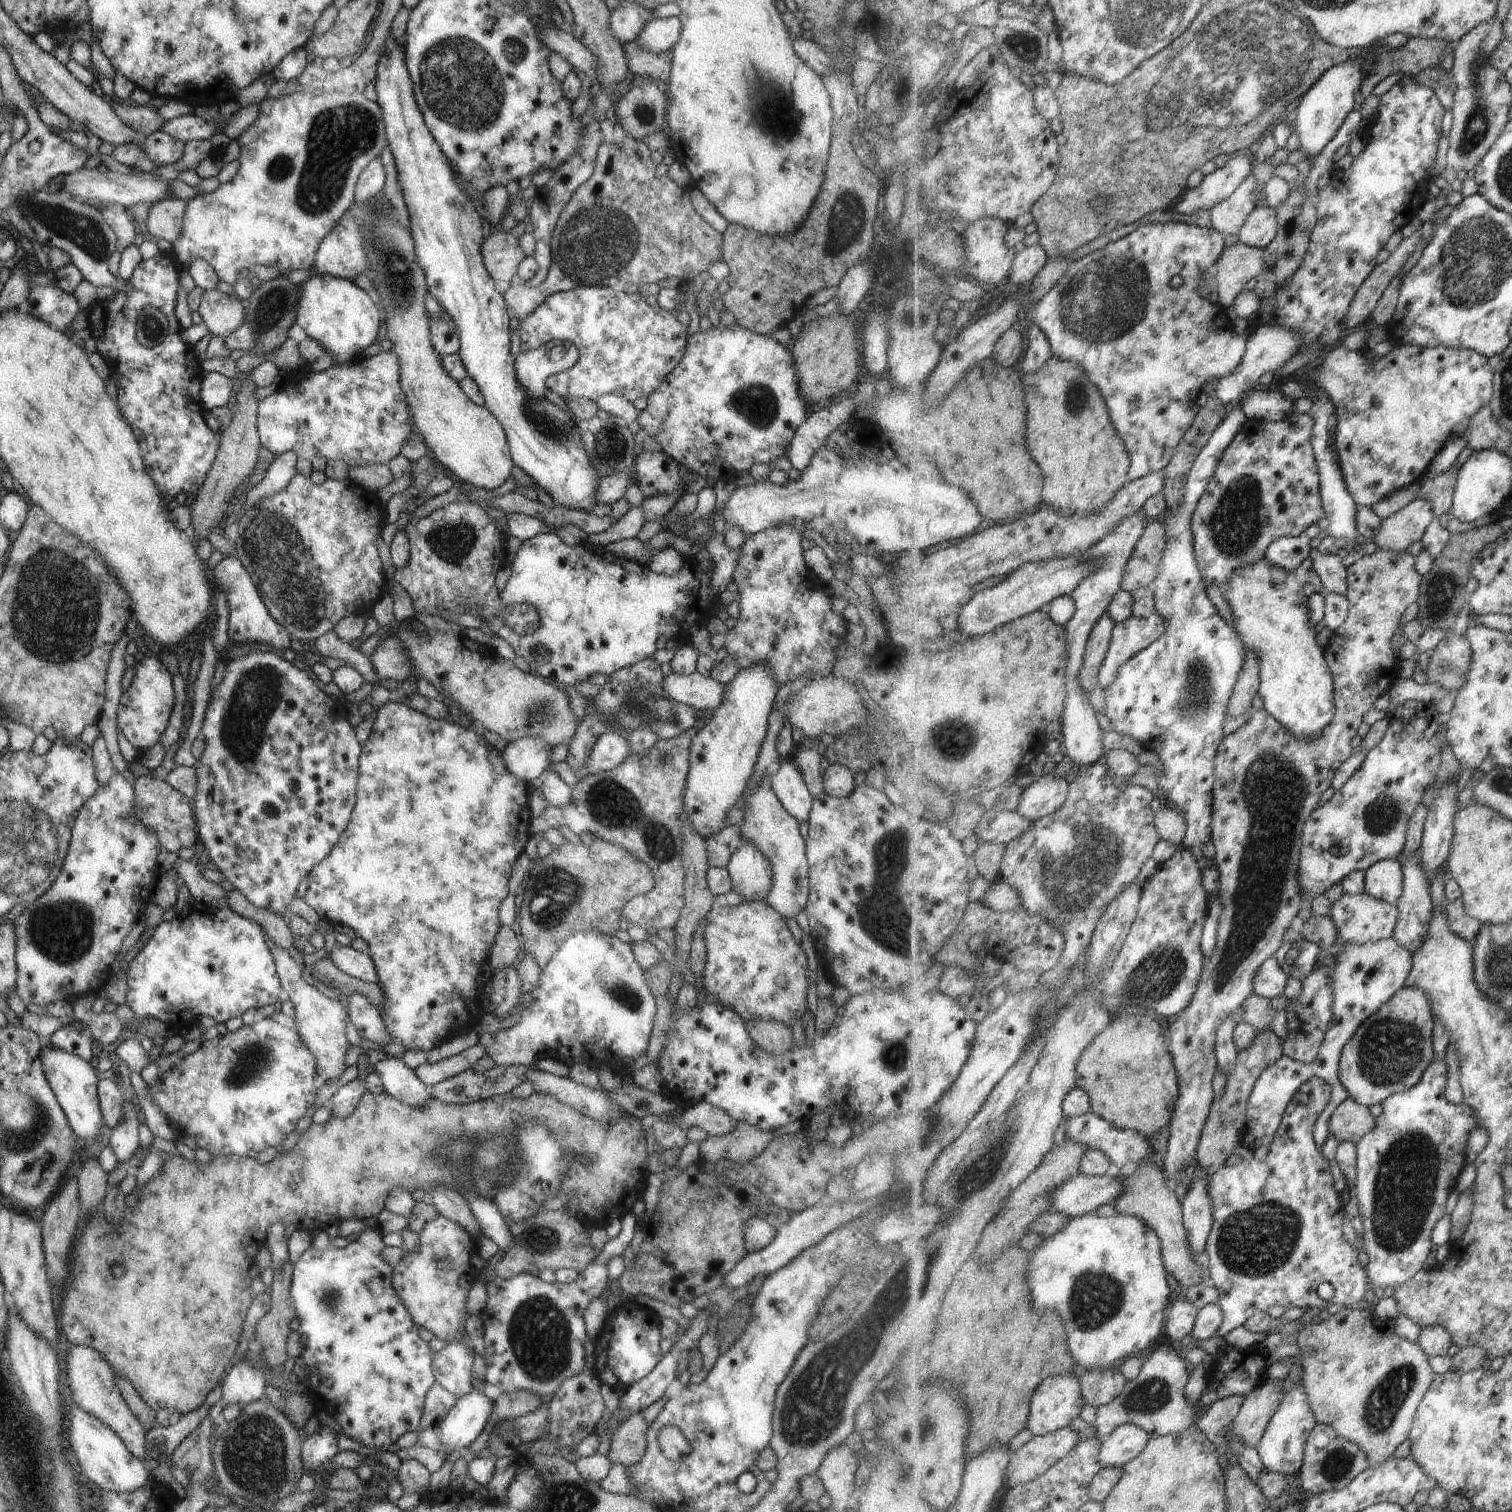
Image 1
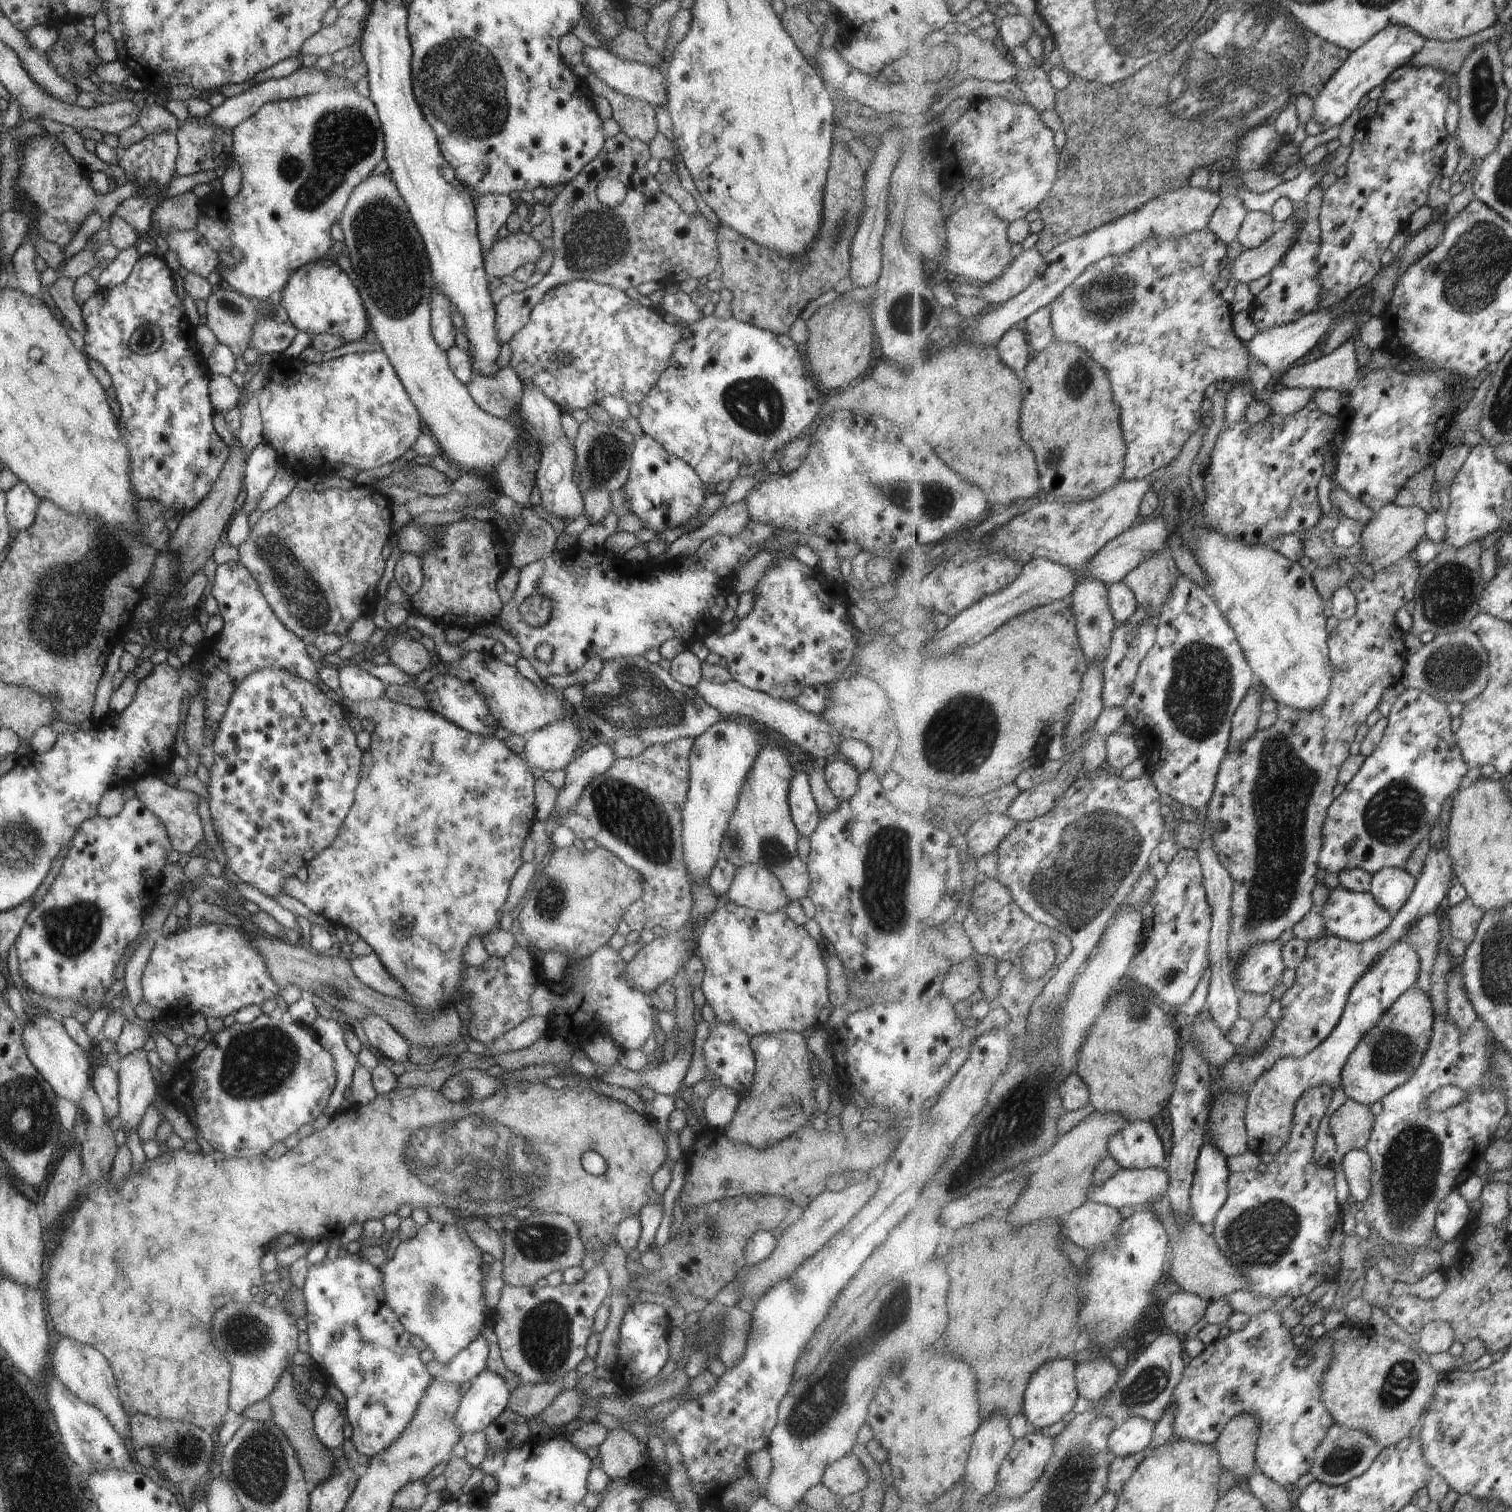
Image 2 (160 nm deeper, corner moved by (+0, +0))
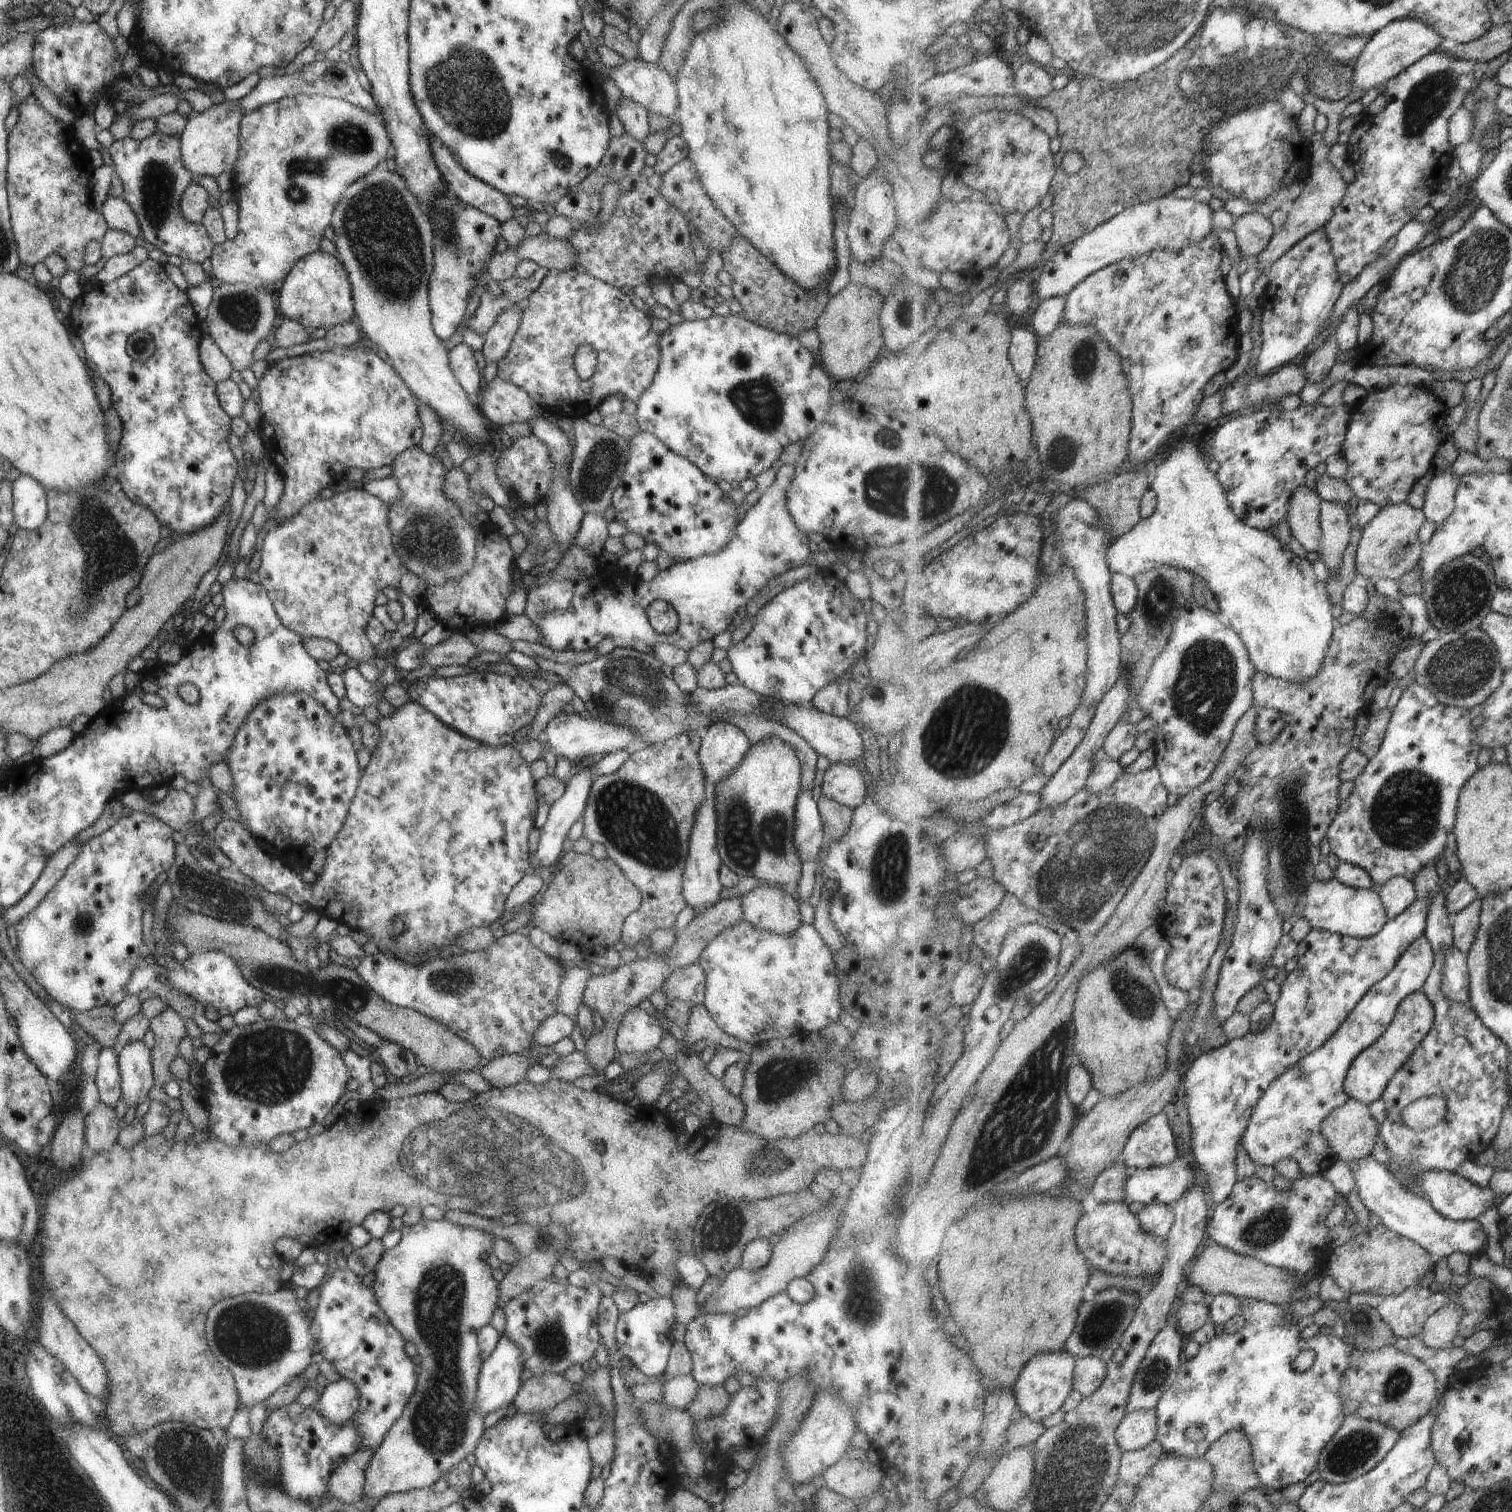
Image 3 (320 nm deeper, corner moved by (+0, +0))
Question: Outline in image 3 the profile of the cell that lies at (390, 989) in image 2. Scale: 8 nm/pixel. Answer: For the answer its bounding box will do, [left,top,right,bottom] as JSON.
[355,932,567,1060]

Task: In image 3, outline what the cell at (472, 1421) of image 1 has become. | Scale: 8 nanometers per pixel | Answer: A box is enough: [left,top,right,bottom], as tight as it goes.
[474,1335,522,1416]

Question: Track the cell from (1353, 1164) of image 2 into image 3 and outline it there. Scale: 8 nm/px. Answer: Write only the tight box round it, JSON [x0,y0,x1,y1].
[1353,1154,1488,1260]

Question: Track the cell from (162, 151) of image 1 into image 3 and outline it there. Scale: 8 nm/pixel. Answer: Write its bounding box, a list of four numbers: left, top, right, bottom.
[108,131,213,264]

